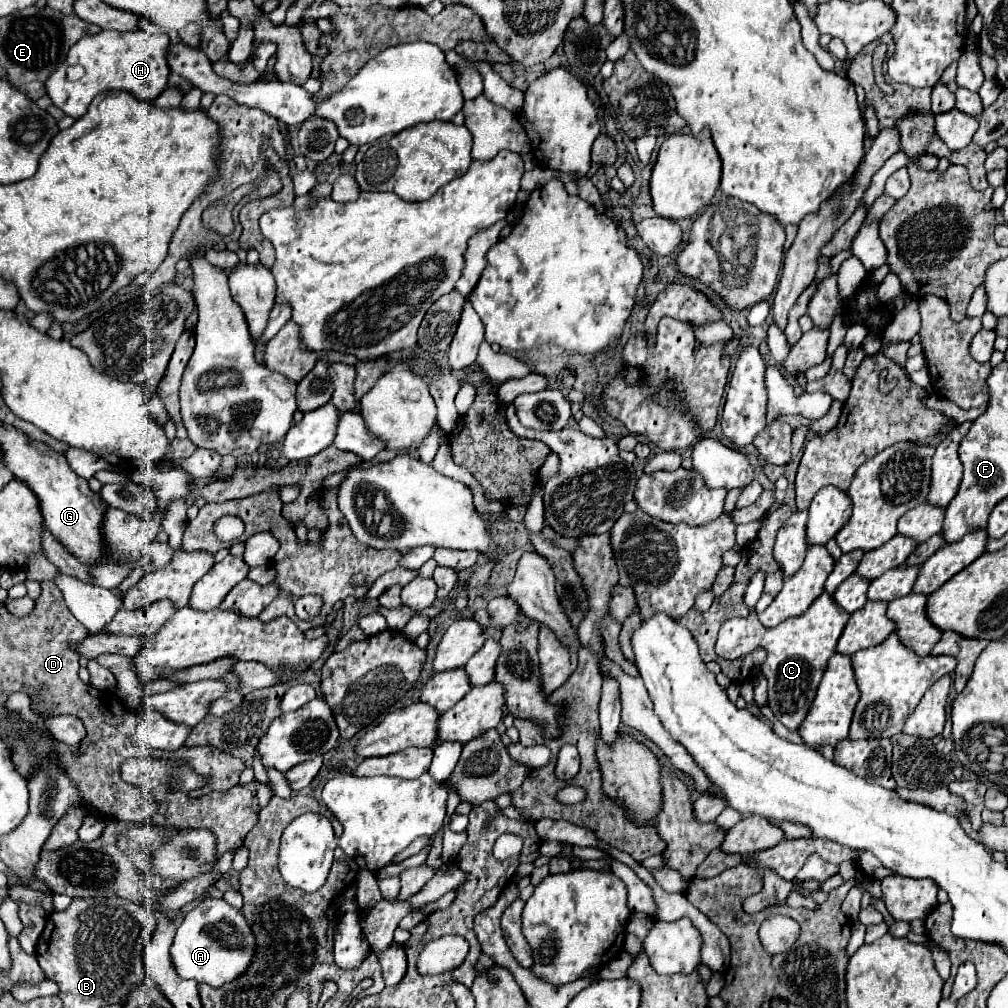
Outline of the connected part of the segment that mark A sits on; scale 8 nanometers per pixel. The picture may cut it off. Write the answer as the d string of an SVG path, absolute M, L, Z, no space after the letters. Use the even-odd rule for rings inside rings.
M223 898L201 900L181 920L171 946L171 960L181 978L189 978L199 984L219 988L221 984L235 980L245 972L249 960L253 960L253 934L249 932L243 912L229 906Z

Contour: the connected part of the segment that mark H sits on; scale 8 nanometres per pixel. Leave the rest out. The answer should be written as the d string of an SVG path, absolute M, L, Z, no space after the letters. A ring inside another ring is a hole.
M101 30L95 36L85 36L69 50L65 64L47 80L47 94L57 108L73 118L81 118L91 100L105 90L127 90L139 100L151 102L167 86L171 72L167 64L169 48L171 40L167 34L147 36L141 30L125 34Z

